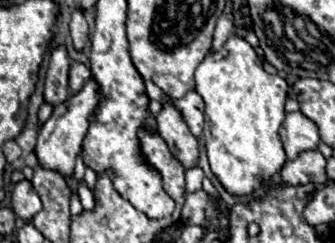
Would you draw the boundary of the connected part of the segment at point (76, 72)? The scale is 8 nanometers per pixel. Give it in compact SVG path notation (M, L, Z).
M72 63L72 67L70 67L70 89L78 91L88 81L90 75L92 73L90 73L88 65L84 65L84 63Z

